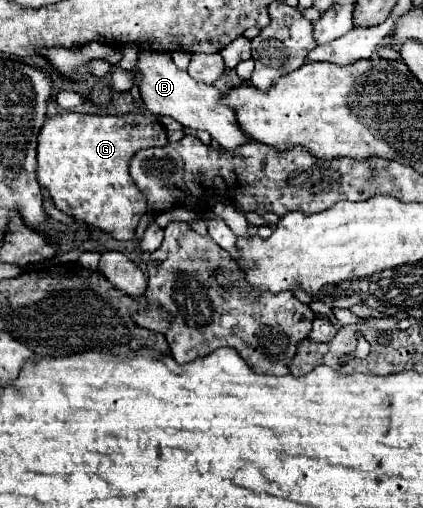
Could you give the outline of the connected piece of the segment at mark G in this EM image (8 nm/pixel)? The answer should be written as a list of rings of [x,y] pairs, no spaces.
[[[63,113],[45,119],[37,145],[37,179],[49,191],[55,207],[81,221],[97,227],[115,239],[133,239],[141,215],[147,209],[145,195],[129,177],[129,161],[139,149],[165,147],[167,131],[161,123],[139,115],[81,115]]]

